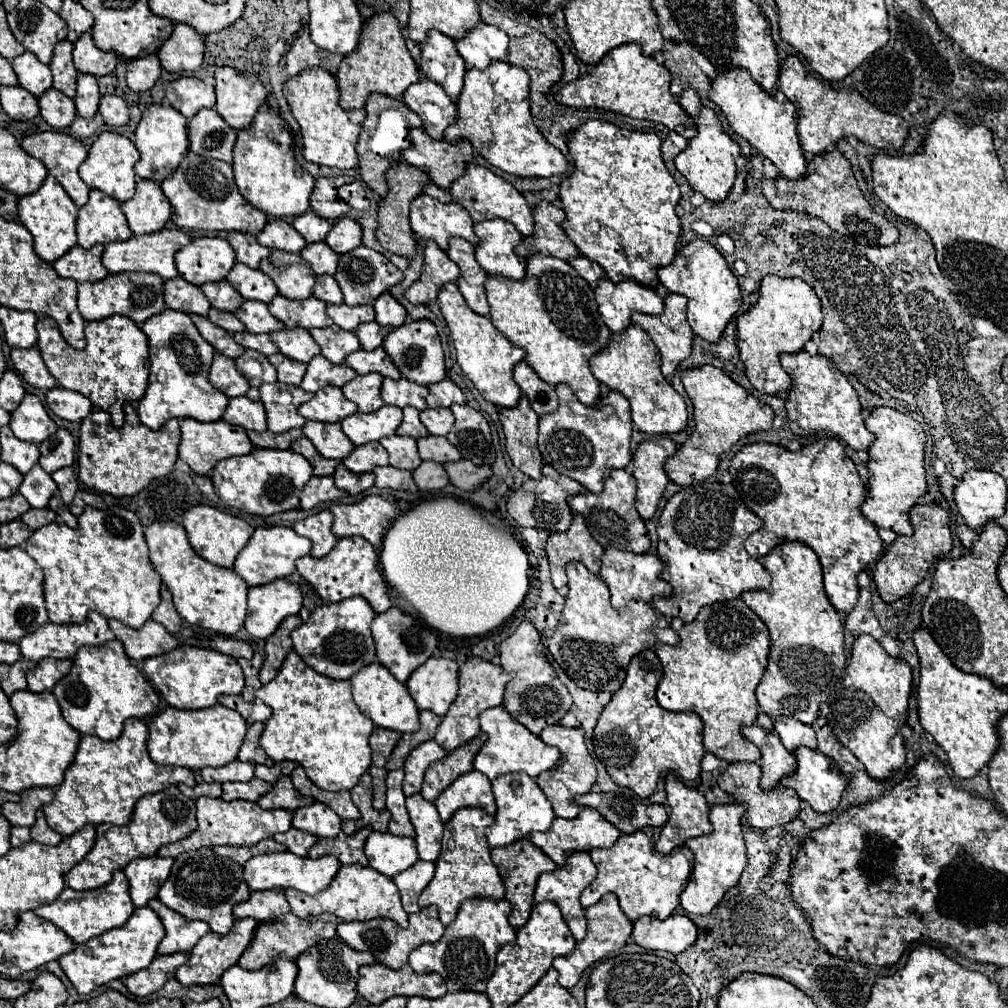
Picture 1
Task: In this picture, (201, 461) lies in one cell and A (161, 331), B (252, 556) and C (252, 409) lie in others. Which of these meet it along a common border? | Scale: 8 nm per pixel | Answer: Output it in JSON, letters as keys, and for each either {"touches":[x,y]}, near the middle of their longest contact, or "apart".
{"A":{"touches":[200,420]},"B":"apart","C":{"touches":[234,424]}}

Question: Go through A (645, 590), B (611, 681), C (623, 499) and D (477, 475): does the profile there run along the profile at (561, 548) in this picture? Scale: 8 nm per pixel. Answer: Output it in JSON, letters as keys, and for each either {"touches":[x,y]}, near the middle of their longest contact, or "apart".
{"A":{"touches":[600,560]},"B":{"touches":[582,564]},"C":{"touches":[589,530]},"D":"apart"}

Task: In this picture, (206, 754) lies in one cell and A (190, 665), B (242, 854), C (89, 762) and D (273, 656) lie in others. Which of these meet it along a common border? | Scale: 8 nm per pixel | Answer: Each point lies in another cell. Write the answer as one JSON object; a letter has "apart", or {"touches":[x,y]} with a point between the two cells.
{"A":{"touches":[192,709]},"B":"apart","C":{"touches":[154,760]},"D":"apart"}

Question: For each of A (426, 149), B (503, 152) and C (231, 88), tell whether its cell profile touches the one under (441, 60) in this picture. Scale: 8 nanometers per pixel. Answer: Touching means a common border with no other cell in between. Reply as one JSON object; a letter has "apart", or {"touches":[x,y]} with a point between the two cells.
{"A":"apart","B":{"touches":[462,85]},"C":"apart"}

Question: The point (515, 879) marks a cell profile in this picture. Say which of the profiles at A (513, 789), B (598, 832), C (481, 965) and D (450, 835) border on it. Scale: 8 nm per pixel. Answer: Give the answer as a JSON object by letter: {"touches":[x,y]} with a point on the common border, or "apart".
{"A":{"touches":[510,843]},"B":{"touches":[543,852]},"C":{"touches":[510,913]},"D":{"touches":[498,872]}}

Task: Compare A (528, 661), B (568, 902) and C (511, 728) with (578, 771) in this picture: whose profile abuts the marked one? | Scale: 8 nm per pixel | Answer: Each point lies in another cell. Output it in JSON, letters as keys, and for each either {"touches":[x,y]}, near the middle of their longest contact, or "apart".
{"A":{"touches":[548,726]},"B":"apart","C":{"touches":[558,757]}}

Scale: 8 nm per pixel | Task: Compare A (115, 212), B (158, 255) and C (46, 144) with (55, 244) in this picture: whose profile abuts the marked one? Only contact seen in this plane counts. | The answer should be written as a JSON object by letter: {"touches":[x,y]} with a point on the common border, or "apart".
{"A":{"touches":[75,226]},"B":"apart","C":{"touches":[64,189]}}

